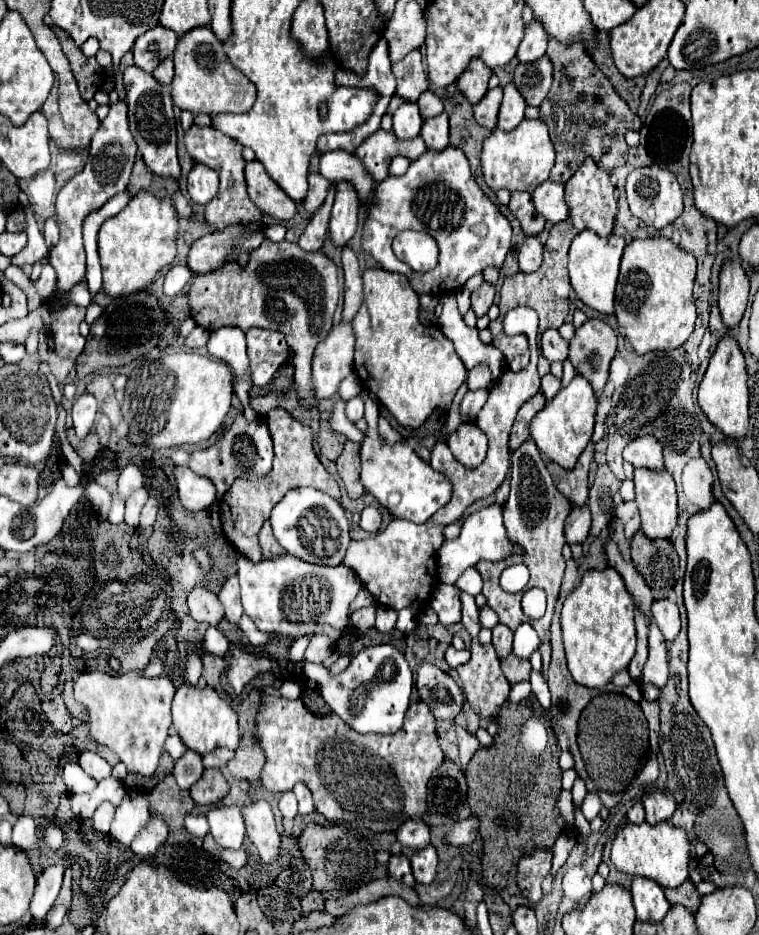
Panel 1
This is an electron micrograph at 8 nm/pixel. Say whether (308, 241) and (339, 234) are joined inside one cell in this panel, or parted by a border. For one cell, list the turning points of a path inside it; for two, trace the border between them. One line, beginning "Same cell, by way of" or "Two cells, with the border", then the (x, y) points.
Two cells, with the border (328, 236), (332, 206), (334, 205), (335, 195), (337, 192), (337, 182)

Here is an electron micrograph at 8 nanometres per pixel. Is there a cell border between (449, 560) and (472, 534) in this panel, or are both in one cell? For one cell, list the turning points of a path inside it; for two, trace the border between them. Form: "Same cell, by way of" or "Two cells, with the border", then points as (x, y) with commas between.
Same cell, by way of (468, 554)

